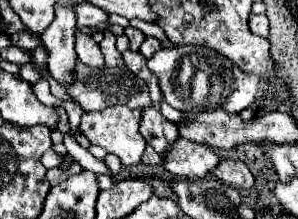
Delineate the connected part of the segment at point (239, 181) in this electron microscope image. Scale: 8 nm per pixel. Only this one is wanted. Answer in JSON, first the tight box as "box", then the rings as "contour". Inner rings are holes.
{"box":[214,158,254,190],"contour":[[[234,158],[222,160],[214,168],[214,176],[236,190],[244,190],[244,188],[250,188],[254,184],[254,176],[250,174],[248,166],[240,160],[234,160]]]}

